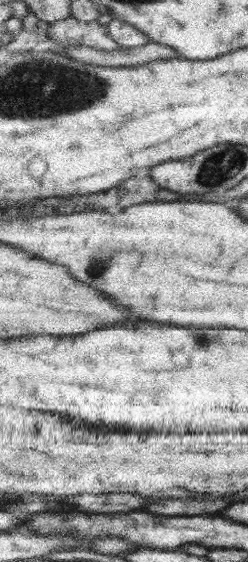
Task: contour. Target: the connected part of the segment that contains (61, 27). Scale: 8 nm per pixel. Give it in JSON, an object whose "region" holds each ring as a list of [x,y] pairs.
{"region":[[[69,17],[50,23],[49,31],[60,46],[89,46],[107,52],[122,47],[111,38],[108,25],[97,21],[87,22]]]}

